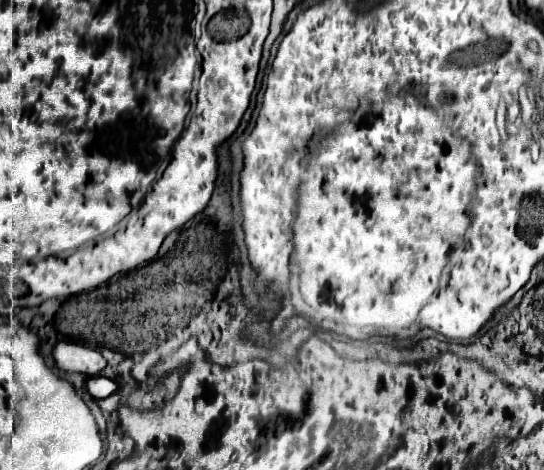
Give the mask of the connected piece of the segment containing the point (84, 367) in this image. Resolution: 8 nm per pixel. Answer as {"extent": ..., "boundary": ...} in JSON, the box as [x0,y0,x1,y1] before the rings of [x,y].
{"extent":[52,342,106,376],"boundary":[[[58,342],[52,348],[52,358],[60,370],[86,376],[98,376],[100,370],[106,366],[106,360],[96,349],[84,348],[70,342]]]}

